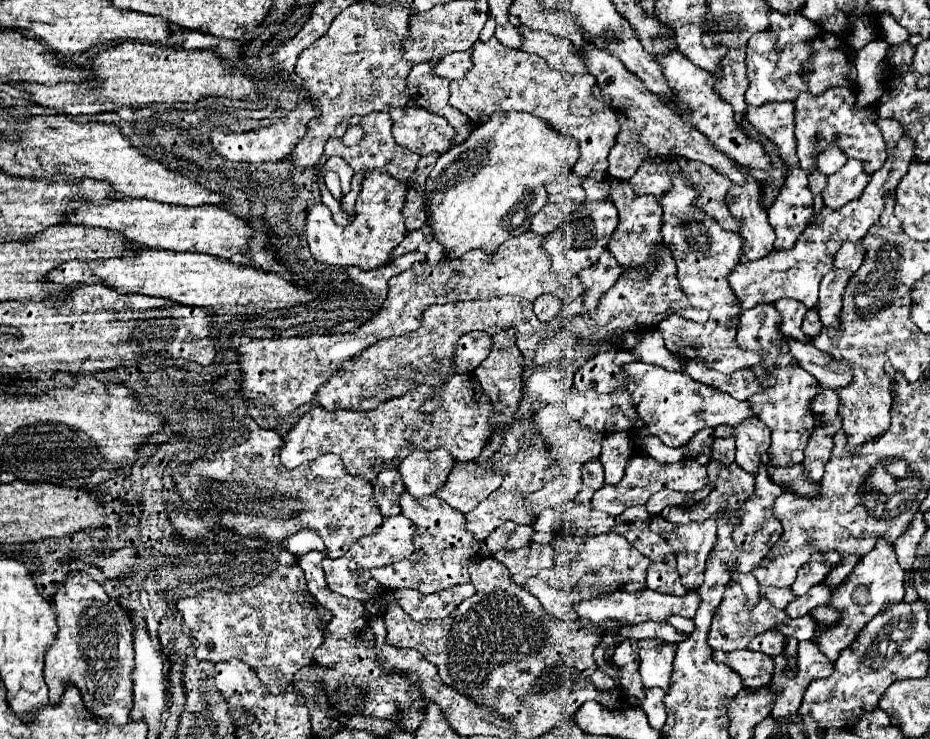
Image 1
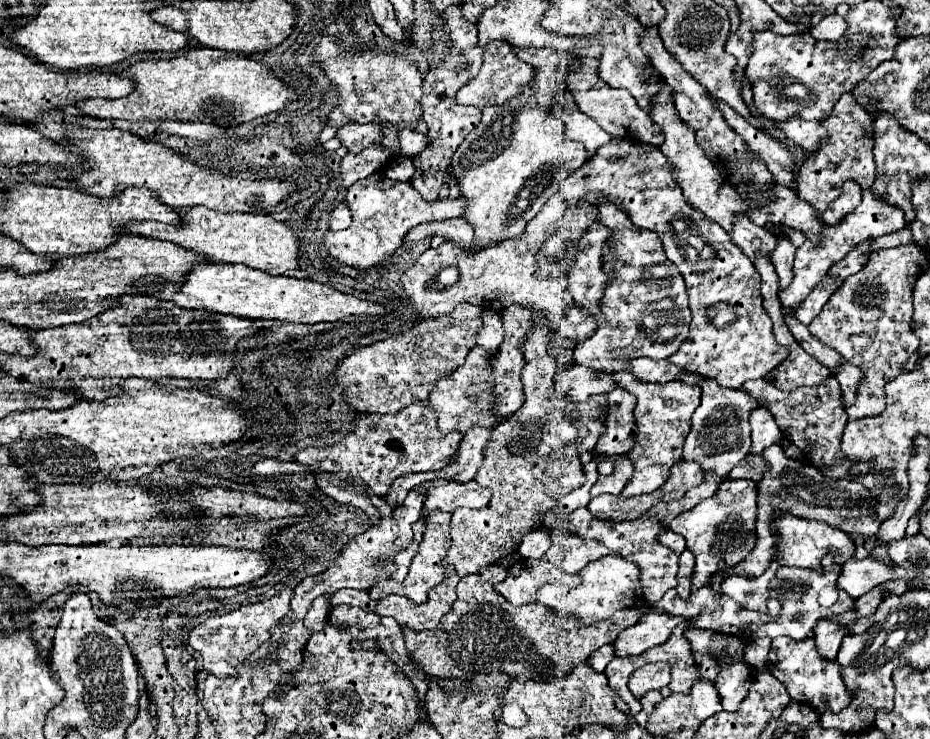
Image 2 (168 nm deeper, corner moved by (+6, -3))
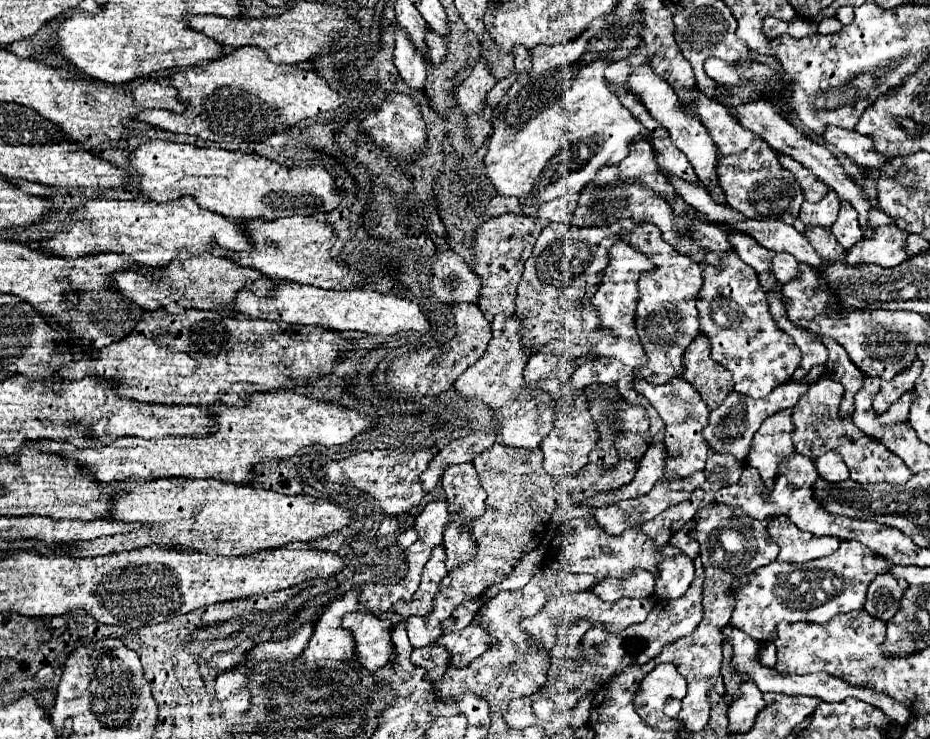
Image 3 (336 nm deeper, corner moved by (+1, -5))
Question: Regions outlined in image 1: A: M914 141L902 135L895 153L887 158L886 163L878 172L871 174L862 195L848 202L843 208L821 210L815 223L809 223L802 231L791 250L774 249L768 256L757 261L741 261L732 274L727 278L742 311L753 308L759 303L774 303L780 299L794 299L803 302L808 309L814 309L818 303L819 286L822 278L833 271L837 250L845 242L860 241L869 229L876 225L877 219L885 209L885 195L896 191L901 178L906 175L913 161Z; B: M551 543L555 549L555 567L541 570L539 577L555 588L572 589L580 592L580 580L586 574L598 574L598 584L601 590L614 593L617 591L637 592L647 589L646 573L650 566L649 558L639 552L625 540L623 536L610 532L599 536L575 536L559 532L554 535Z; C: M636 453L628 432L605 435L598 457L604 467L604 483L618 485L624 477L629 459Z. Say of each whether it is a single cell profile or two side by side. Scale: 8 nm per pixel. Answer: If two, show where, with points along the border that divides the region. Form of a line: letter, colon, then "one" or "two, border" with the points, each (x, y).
A: one
B: one
C: one

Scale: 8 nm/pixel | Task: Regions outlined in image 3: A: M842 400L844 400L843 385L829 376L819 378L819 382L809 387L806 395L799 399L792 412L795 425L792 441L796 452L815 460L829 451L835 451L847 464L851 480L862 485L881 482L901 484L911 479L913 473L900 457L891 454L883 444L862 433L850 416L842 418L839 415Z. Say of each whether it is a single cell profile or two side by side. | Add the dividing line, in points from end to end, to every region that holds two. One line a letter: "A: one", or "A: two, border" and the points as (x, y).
A: one

